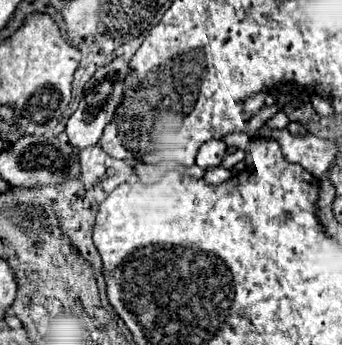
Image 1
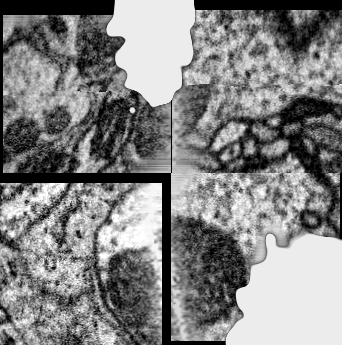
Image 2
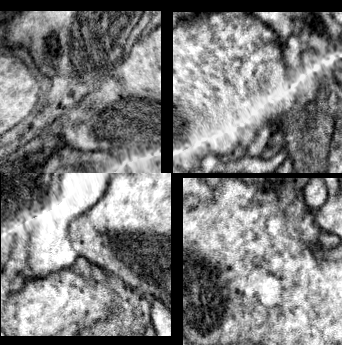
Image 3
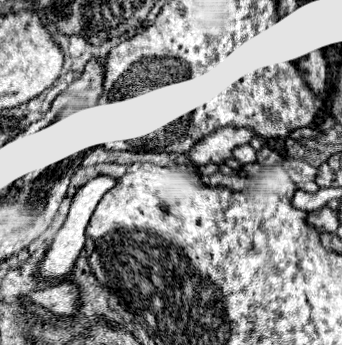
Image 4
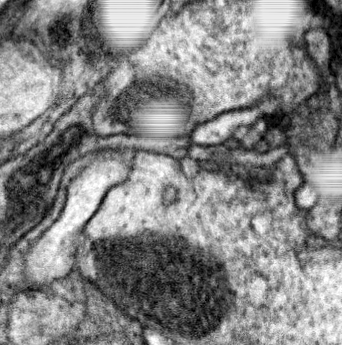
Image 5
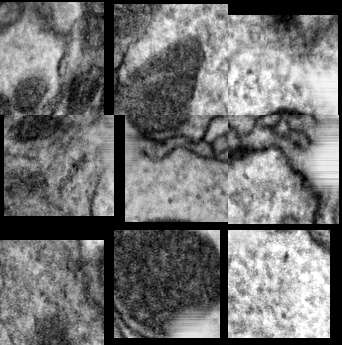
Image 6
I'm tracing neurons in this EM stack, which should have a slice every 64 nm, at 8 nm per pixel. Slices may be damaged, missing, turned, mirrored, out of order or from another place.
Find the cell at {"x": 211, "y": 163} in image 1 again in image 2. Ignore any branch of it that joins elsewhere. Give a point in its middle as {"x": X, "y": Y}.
{"x": 236, "y": 131}

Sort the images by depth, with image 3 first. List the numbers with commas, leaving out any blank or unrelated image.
3, 5, 4, 2, 6, 1

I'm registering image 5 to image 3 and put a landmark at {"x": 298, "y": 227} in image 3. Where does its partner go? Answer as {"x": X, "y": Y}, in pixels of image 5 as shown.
{"x": 284, "y": 228}

